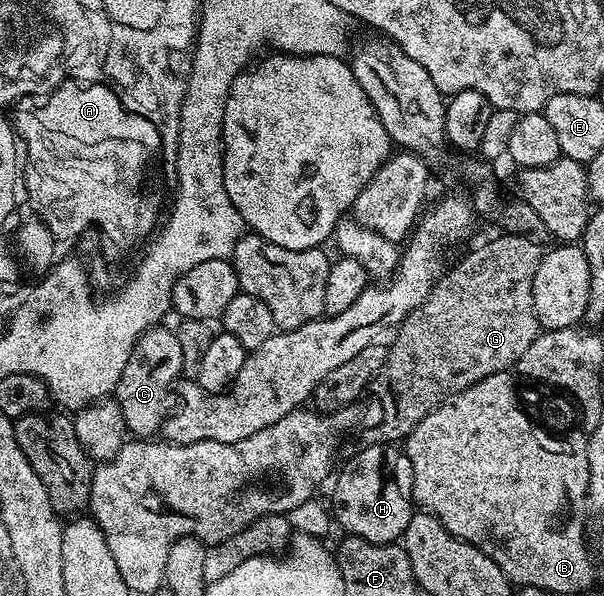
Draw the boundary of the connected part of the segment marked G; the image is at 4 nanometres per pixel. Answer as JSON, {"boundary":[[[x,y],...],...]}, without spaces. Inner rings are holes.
{"boundary":[[[500,233],[500,238],[491,238],[484,246],[479,246],[476,250],[471,250],[455,267],[448,269],[440,274],[439,279],[435,281],[435,287],[429,292],[429,296],[424,300],[412,314],[408,314],[407,319],[398,323],[397,329],[394,331],[395,339],[389,342],[387,346],[387,359],[383,365],[383,371],[379,373],[377,379],[377,387],[379,386],[378,401],[383,403],[383,419],[379,426],[374,426],[371,430],[363,430],[363,442],[374,444],[377,442],[386,442],[388,444],[398,443],[400,440],[406,439],[413,427],[421,421],[429,412],[433,412],[438,406],[450,403],[451,399],[457,397],[461,392],[465,392],[473,384],[477,384],[481,380],[485,380],[489,376],[493,376],[502,370],[511,370],[518,363],[519,357],[525,352],[525,348],[529,348],[529,344],[533,344],[533,340],[539,337],[541,327],[537,320],[537,312],[533,304],[533,276],[537,276],[537,268],[541,264],[545,250],[536,239],[525,234],[508,234]]]}

